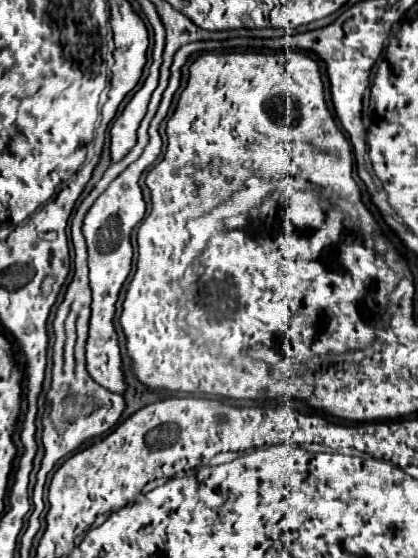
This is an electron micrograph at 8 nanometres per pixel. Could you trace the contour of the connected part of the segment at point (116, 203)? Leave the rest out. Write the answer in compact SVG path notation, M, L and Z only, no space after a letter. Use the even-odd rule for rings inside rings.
M192 42L192 44L182 46L176 52L172 68L170 68L170 84L162 96L160 108L158 108L158 112L150 124L150 130L148 130L150 132L148 146L144 148L142 156L134 164L130 164L130 168L126 168L126 172L122 172L122 176L118 176L118 180L114 180L114 184L110 184L110 188L106 188L106 192L94 202L94 206L88 210L88 214L84 218L82 232L84 232L86 244L88 244L88 268L90 268L90 288L92 288L92 318L90 318L90 334L88 334L88 344L86 344L86 368L98 384L102 384L104 388L110 388L112 392L118 392L118 394L124 394L128 390L128 384L126 384L124 370L122 370L122 354L120 354L118 332L114 326L114 316L116 316L118 294L120 294L122 284L126 282L126 278L130 274L130 266L132 266L130 234L132 234L132 228L146 214L146 202L144 202L142 188L138 182L140 182L142 172L162 152L162 138L158 134L158 126L168 114L174 92L180 88L182 66L190 58L190 54L212 52L212 50L216 50L216 46L220 46L220 42L218 44L216 42Z

